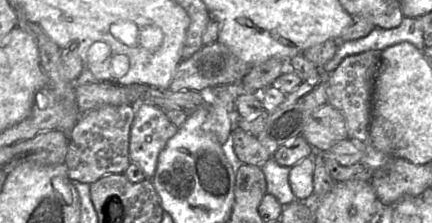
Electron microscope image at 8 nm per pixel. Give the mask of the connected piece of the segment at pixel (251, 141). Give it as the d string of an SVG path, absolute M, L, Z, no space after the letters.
M237 127L232 132L233 153L236 164L262 167L272 156L257 137Z

